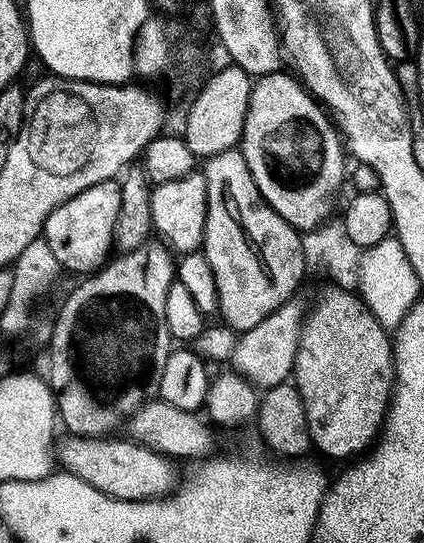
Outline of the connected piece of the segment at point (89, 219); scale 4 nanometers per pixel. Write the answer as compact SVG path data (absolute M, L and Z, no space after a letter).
M107 179L78 193L50 213L44 223L42 239L50 245L50 250L65 272L91 273L104 266L109 258L108 250L113 250L114 247L116 222L120 216L121 205L120 183L116 179Z

